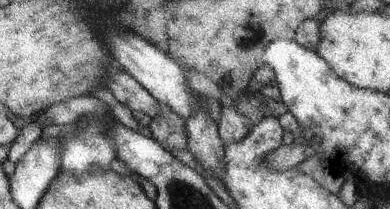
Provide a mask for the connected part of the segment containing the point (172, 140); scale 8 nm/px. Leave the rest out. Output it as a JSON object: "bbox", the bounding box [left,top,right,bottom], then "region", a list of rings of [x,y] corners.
{"bbox":[149,103,186,149],"region":[[[159,103],[159,117],[149,123],[150,135],[166,149],[186,149],[185,119]]]}

